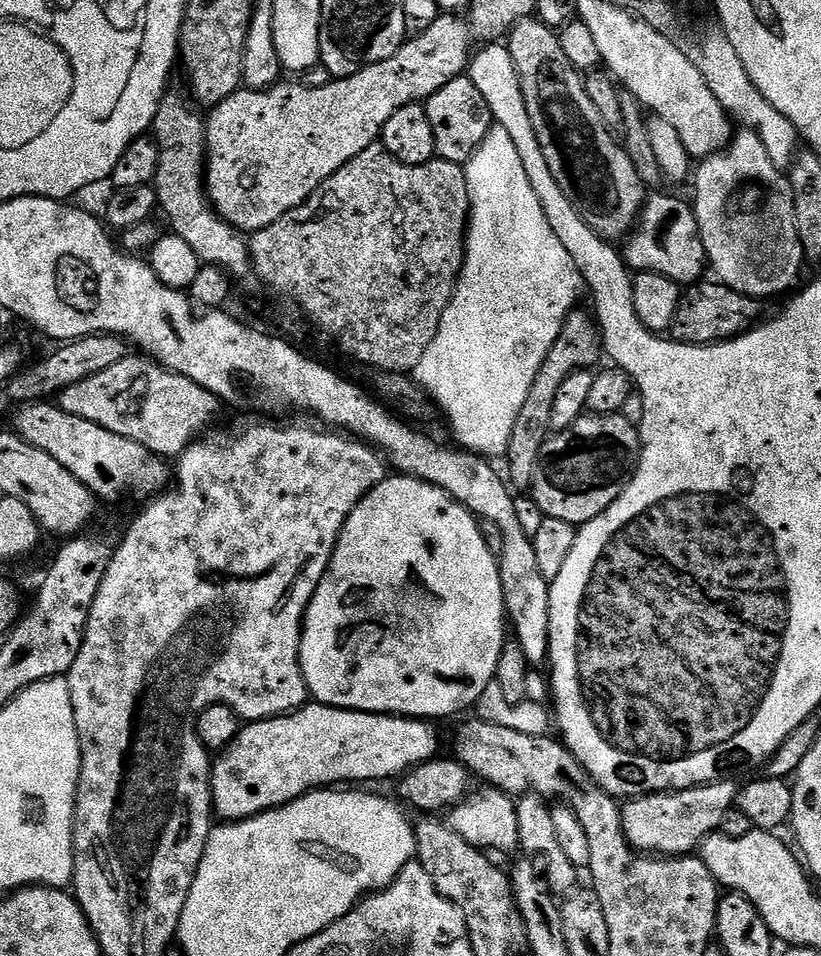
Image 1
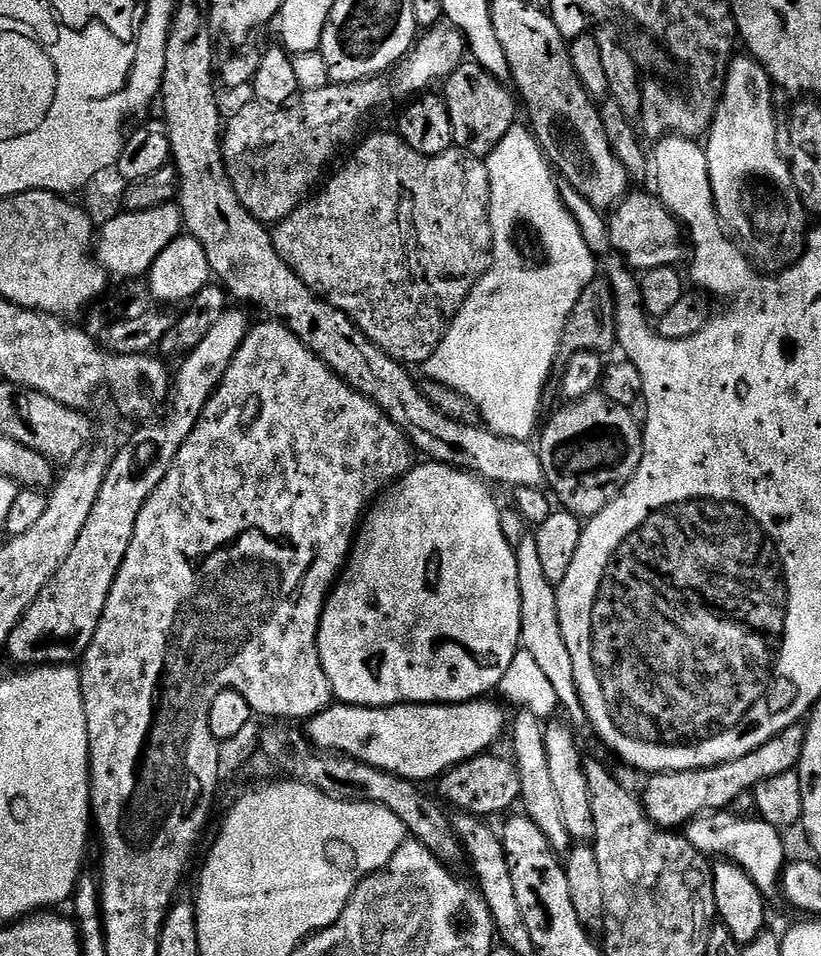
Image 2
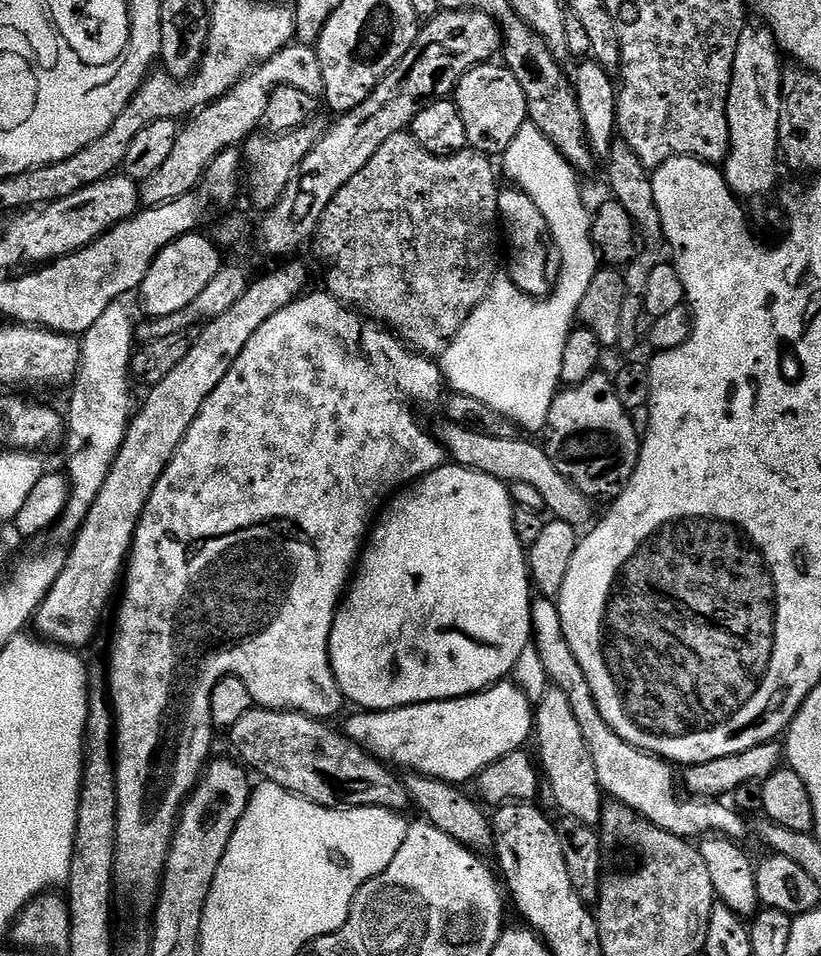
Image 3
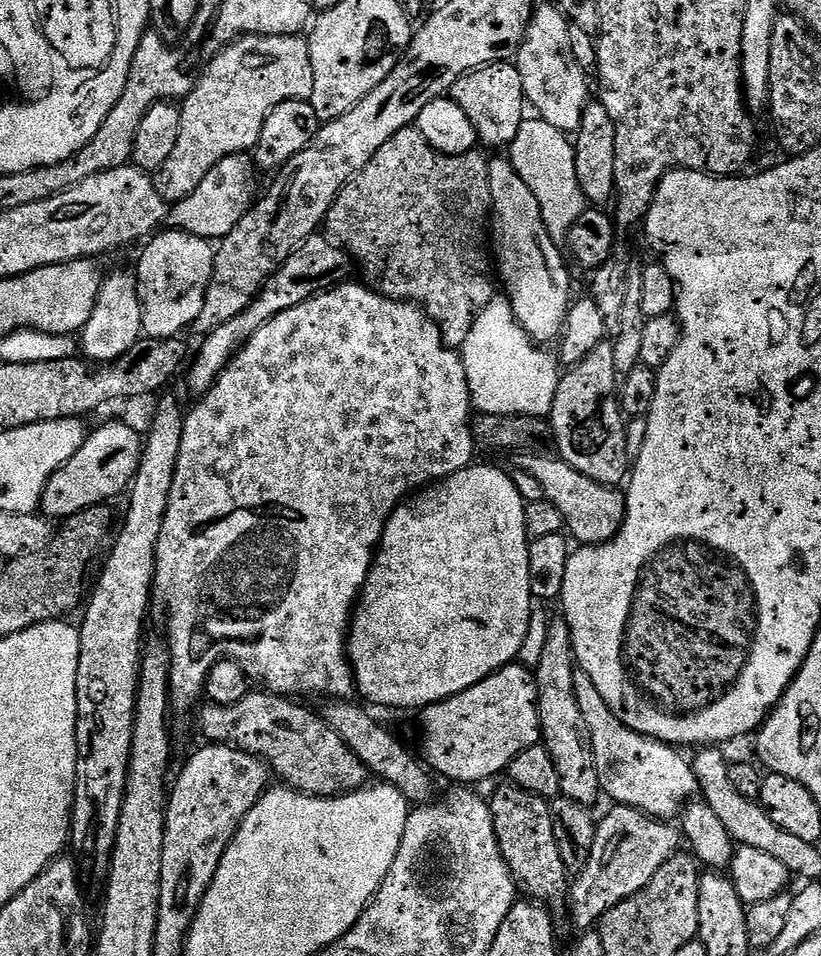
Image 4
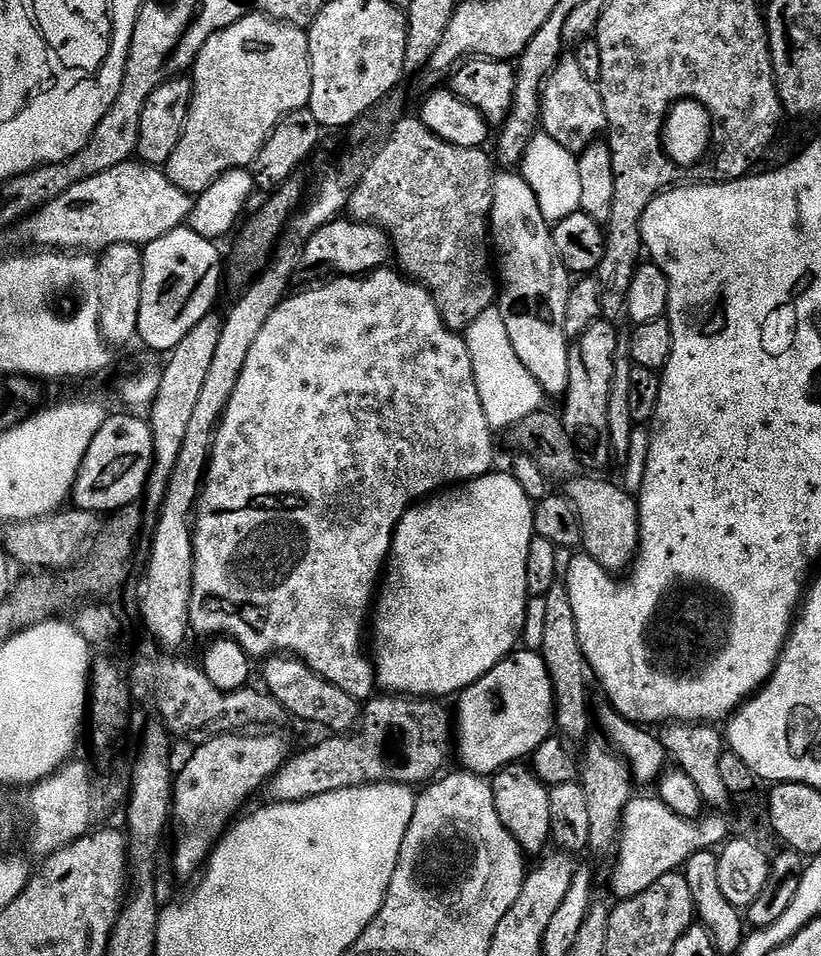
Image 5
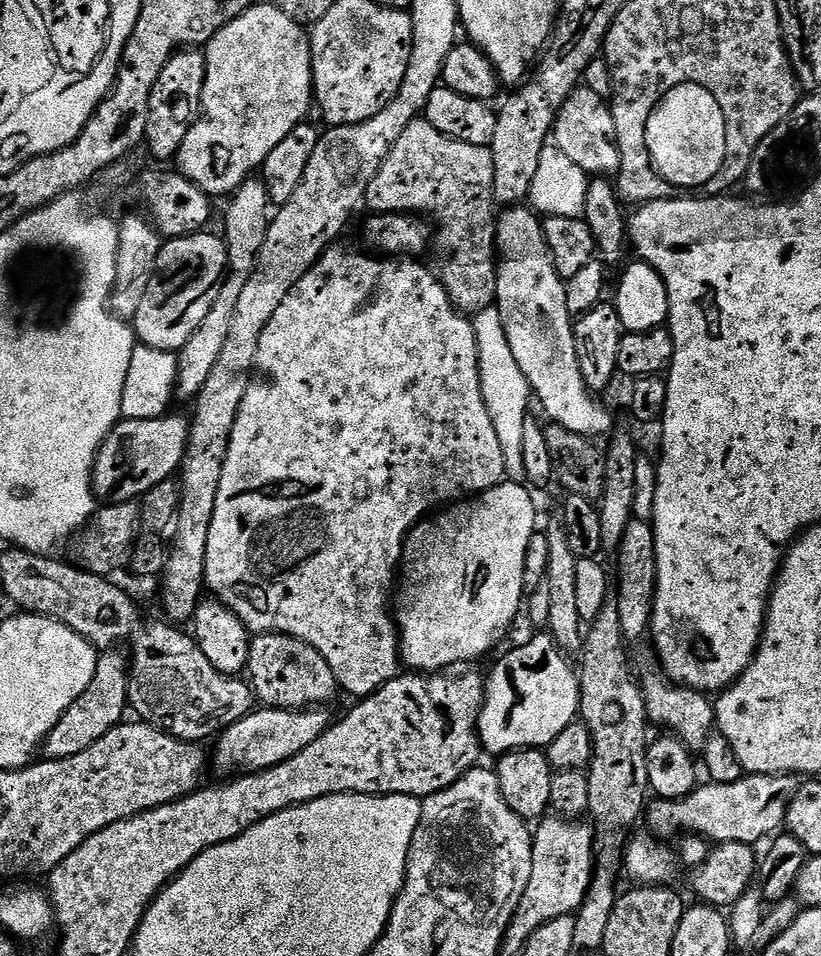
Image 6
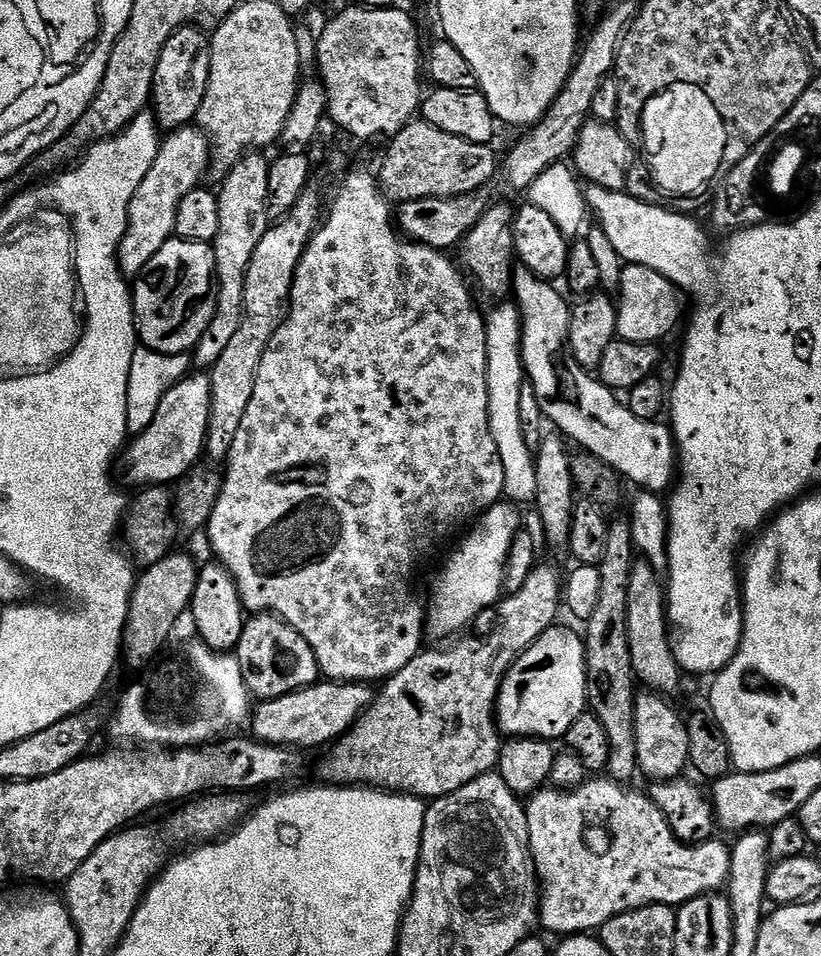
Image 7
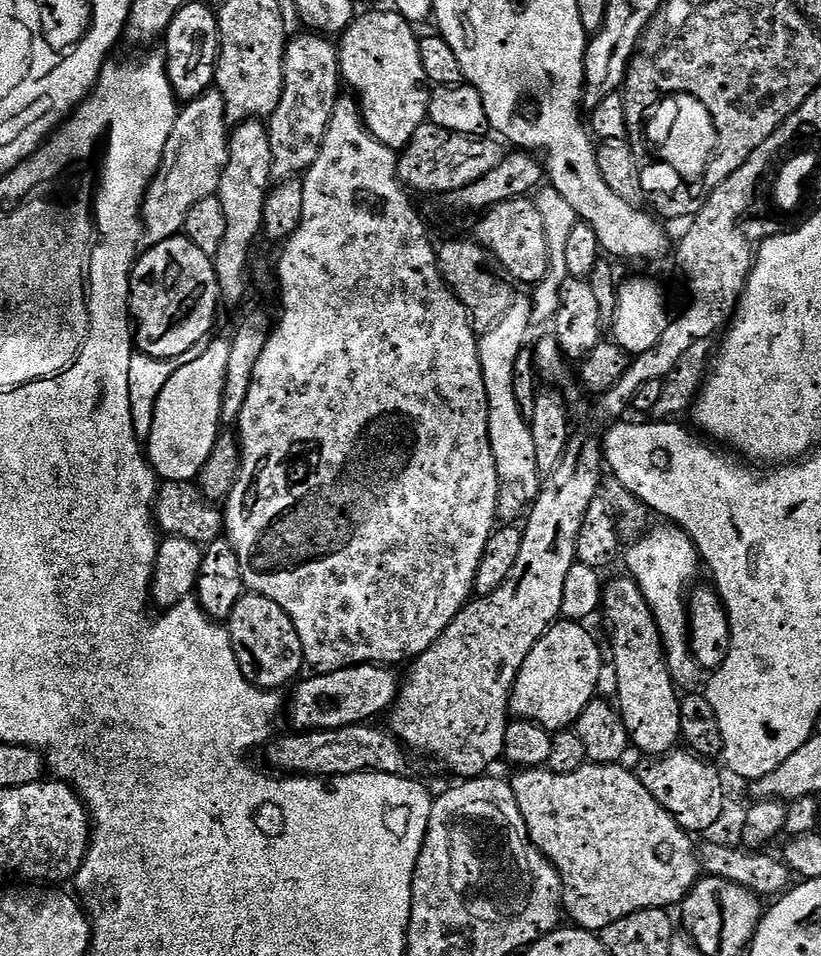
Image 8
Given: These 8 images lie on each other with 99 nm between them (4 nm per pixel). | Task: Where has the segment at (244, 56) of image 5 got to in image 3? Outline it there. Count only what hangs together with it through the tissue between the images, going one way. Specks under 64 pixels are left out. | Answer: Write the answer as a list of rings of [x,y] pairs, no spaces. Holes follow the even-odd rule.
[[[299,42],[289,44],[281,52],[274,54],[274,58],[253,68],[222,99],[207,104],[195,113],[187,121],[188,128],[180,128],[180,137],[176,140],[170,158],[166,158],[162,170],[158,170],[156,176],[139,181],[143,203],[149,208],[157,208],[160,204],[174,202],[186,193],[196,191],[204,178],[204,172],[221,152],[243,145],[257,131],[258,114],[263,113],[272,91],[282,86],[294,86],[294,90],[302,90],[302,94],[323,97],[322,62],[315,47]]]

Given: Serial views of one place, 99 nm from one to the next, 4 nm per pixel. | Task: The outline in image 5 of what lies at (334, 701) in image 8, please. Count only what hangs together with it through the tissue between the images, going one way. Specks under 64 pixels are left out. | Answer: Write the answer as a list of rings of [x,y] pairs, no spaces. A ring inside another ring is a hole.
[[[264,730],[261,736],[248,736],[252,734],[229,734],[227,736],[216,736],[212,740],[207,740],[204,744],[195,745],[191,749],[192,757],[185,762],[184,765],[179,765],[178,771],[174,776],[174,787],[172,789],[172,814],[174,817],[174,832],[176,828],[176,845],[172,848],[172,868],[181,876],[182,879],[188,880],[193,876],[193,878],[199,877],[201,875],[202,869],[207,865],[208,857],[212,855],[212,849],[216,847],[220,842],[221,836],[228,831],[230,825],[237,819],[240,807],[247,802],[248,798],[255,794],[256,791],[263,789],[267,785],[268,781],[276,775],[284,766],[284,761],[289,759],[290,751],[288,752],[288,744],[283,740],[282,737],[276,733],[276,730]]]

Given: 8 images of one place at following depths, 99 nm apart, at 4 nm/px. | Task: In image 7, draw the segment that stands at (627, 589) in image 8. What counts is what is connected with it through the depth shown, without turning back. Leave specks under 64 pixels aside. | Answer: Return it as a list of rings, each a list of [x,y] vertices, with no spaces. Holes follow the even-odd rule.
[[[644,690],[637,695],[634,706],[634,742],[636,743],[636,767],[649,776],[649,781],[676,780],[689,771],[690,734],[685,717],[680,717],[671,699],[659,692]]]

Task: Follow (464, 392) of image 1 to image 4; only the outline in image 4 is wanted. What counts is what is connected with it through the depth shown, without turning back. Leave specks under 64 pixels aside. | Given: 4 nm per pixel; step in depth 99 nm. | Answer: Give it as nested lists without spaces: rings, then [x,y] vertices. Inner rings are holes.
[[[539,118],[525,119],[518,130],[518,138],[514,138],[510,146],[512,164],[518,170],[522,182],[534,190],[534,198],[538,198],[540,213],[548,232],[557,242],[567,241],[574,222],[586,211],[586,201],[574,170],[575,153],[573,141],[565,133],[554,130],[550,122]],[[493,295],[491,302],[480,311],[462,349],[462,359],[472,403],[480,412],[490,414],[518,414],[519,416],[547,417],[552,410],[556,387],[562,375],[558,360],[531,340],[528,331],[518,323],[510,302],[503,295]]]

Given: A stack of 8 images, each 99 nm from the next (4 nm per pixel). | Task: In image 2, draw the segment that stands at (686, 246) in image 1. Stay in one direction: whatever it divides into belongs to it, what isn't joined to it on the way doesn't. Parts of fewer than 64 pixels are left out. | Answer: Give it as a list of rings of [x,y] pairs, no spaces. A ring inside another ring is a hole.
[[[633,191],[616,205],[607,217],[608,243],[624,263],[641,273],[652,268],[676,268],[686,260],[686,236],[679,220],[673,216],[659,196]]]

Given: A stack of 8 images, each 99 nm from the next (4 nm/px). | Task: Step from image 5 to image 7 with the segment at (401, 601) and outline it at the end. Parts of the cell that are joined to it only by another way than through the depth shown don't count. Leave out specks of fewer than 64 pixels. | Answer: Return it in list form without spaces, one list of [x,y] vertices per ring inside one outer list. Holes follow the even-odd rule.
[[[497,502],[492,505],[491,508],[487,508],[485,512],[480,513],[478,519],[471,525],[472,529],[468,532],[468,537],[465,538],[464,541],[461,542],[460,545],[456,548],[456,553],[453,554],[452,557],[449,558],[448,561],[444,564],[444,569],[441,570],[440,573],[436,576],[436,581],[432,584],[432,597],[427,597],[426,600],[426,632],[429,637],[432,636],[452,636],[455,637],[457,634],[455,632],[460,632],[464,627],[467,626],[468,623],[471,622],[475,616],[480,616],[484,611],[487,610],[488,607],[495,605],[497,601],[501,599],[502,591],[500,592],[500,588],[503,589],[505,587],[504,583],[504,573],[508,566],[508,555],[510,554],[510,550],[512,549],[512,543],[514,542],[514,538],[516,537],[517,532],[521,531],[522,524],[520,524],[520,512],[521,509],[517,507],[517,505],[511,502]]]

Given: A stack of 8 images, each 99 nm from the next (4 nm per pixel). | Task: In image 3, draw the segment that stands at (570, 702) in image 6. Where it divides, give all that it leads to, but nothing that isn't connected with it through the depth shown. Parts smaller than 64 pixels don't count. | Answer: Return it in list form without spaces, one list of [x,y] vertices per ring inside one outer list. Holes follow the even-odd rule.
[[[501,682],[492,685],[491,688],[486,688],[482,692],[475,692],[472,696],[459,696],[453,700],[435,700],[434,702],[426,702],[425,704],[407,704],[405,708],[391,708],[385,712],[373,712],[371,710],[360,710],[342,725],[342,731],[345,736],[348,736],[356,744],[361,744],[367,752],[372,753],[378,760],[384,761],[389,766],[395,766],[397,769],[404,768],[409,773],[420,773],[424,776],[432,776],[434,779],[444,780],[452,785],[464,786],[468,780],[475,781],[482,770],[486,770],[494,762],[498,762],[498,758],[506,758],[506,754],[511,752],[519,752],[525,747],[524,744],[529,743],[530,737],[534,732],[534,704],[528,696],[520,688],[515,688],[514,685],[508,684],[512,682]]]

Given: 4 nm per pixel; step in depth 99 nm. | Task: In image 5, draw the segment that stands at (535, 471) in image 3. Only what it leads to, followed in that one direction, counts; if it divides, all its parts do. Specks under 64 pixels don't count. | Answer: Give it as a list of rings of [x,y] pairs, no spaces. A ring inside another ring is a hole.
[[[588,474],[567,481],[566,495],[578,515],[582,526],[583,551],[607,572],[624,574],[631,569],[640,547],[640,505],[633,493],[619,483],[591,480]]]

